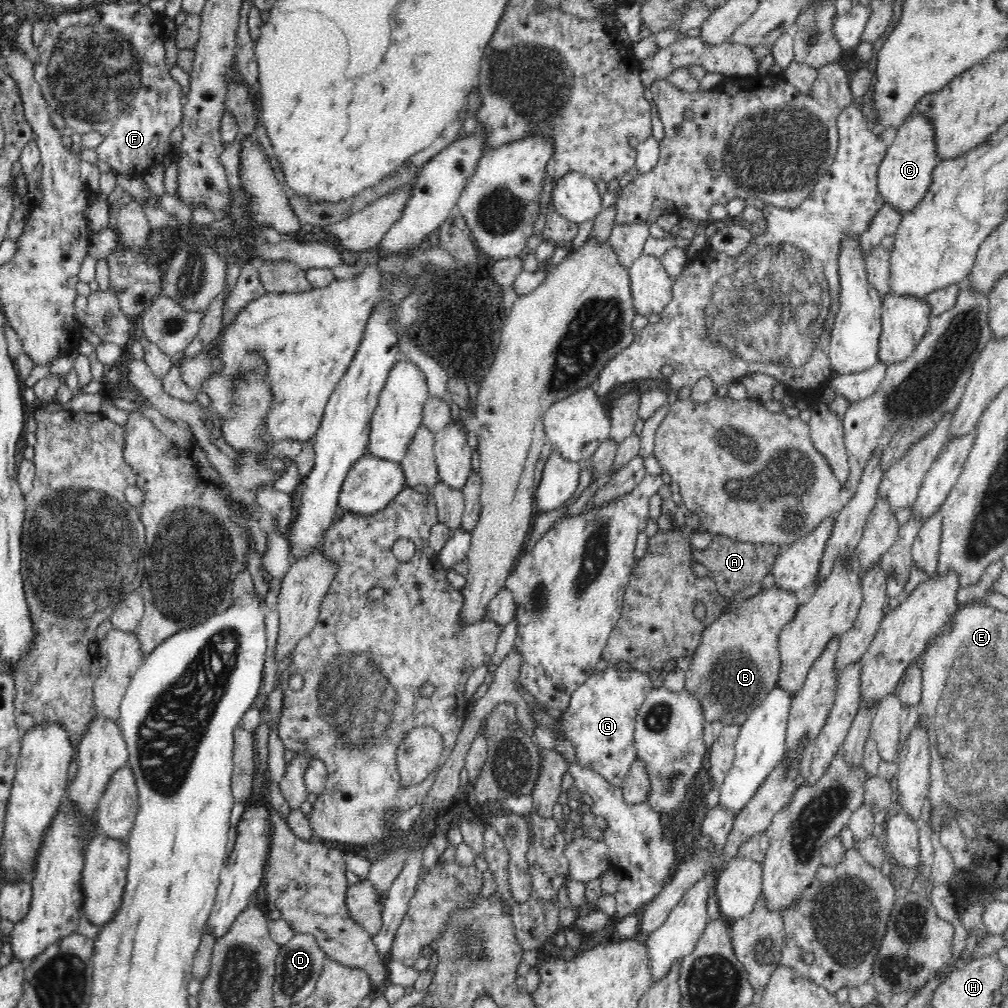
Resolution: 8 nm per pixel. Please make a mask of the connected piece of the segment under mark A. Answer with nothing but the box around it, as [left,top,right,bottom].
[691,533,783,600]

